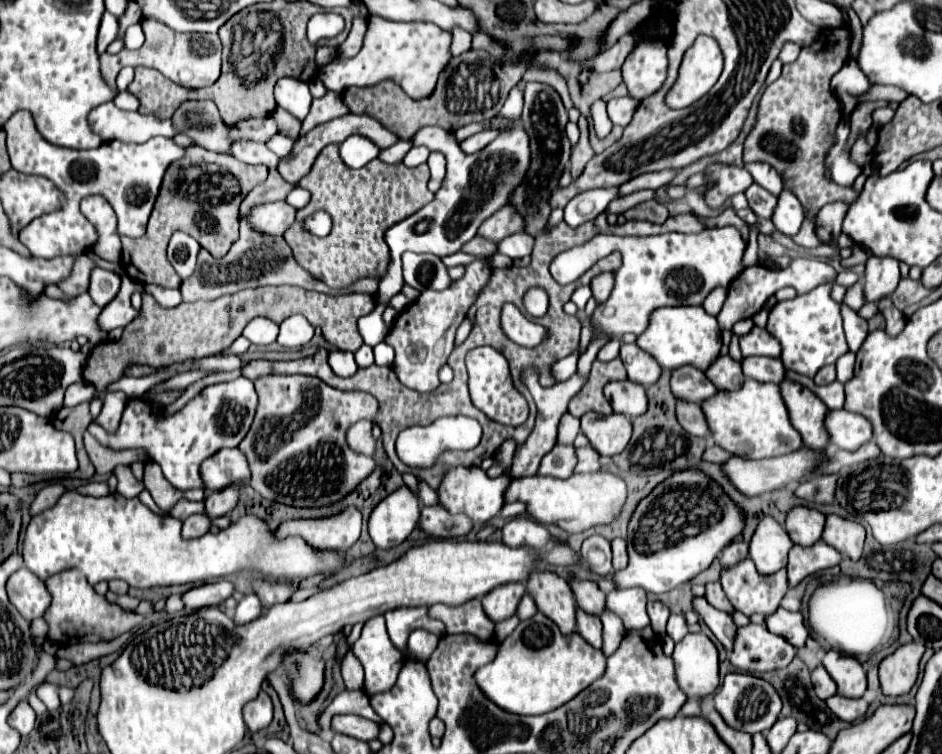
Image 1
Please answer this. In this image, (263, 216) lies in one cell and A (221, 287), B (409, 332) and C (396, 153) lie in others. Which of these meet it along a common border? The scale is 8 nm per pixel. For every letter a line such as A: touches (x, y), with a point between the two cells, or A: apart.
A: touches (258, 231)
B: apart
C: apart

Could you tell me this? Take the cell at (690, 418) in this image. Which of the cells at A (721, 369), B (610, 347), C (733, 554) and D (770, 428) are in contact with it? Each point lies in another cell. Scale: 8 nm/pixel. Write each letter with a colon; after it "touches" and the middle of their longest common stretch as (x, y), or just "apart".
A: apart
B: apart
C: apart
D: touches (705, 421)

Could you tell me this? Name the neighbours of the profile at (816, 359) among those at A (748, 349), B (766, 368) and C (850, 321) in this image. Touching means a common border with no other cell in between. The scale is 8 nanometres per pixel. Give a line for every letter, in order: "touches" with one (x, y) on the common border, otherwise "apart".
A: touches (775, 338)
B: touches (783, 365)
C: touches (842, 326)

